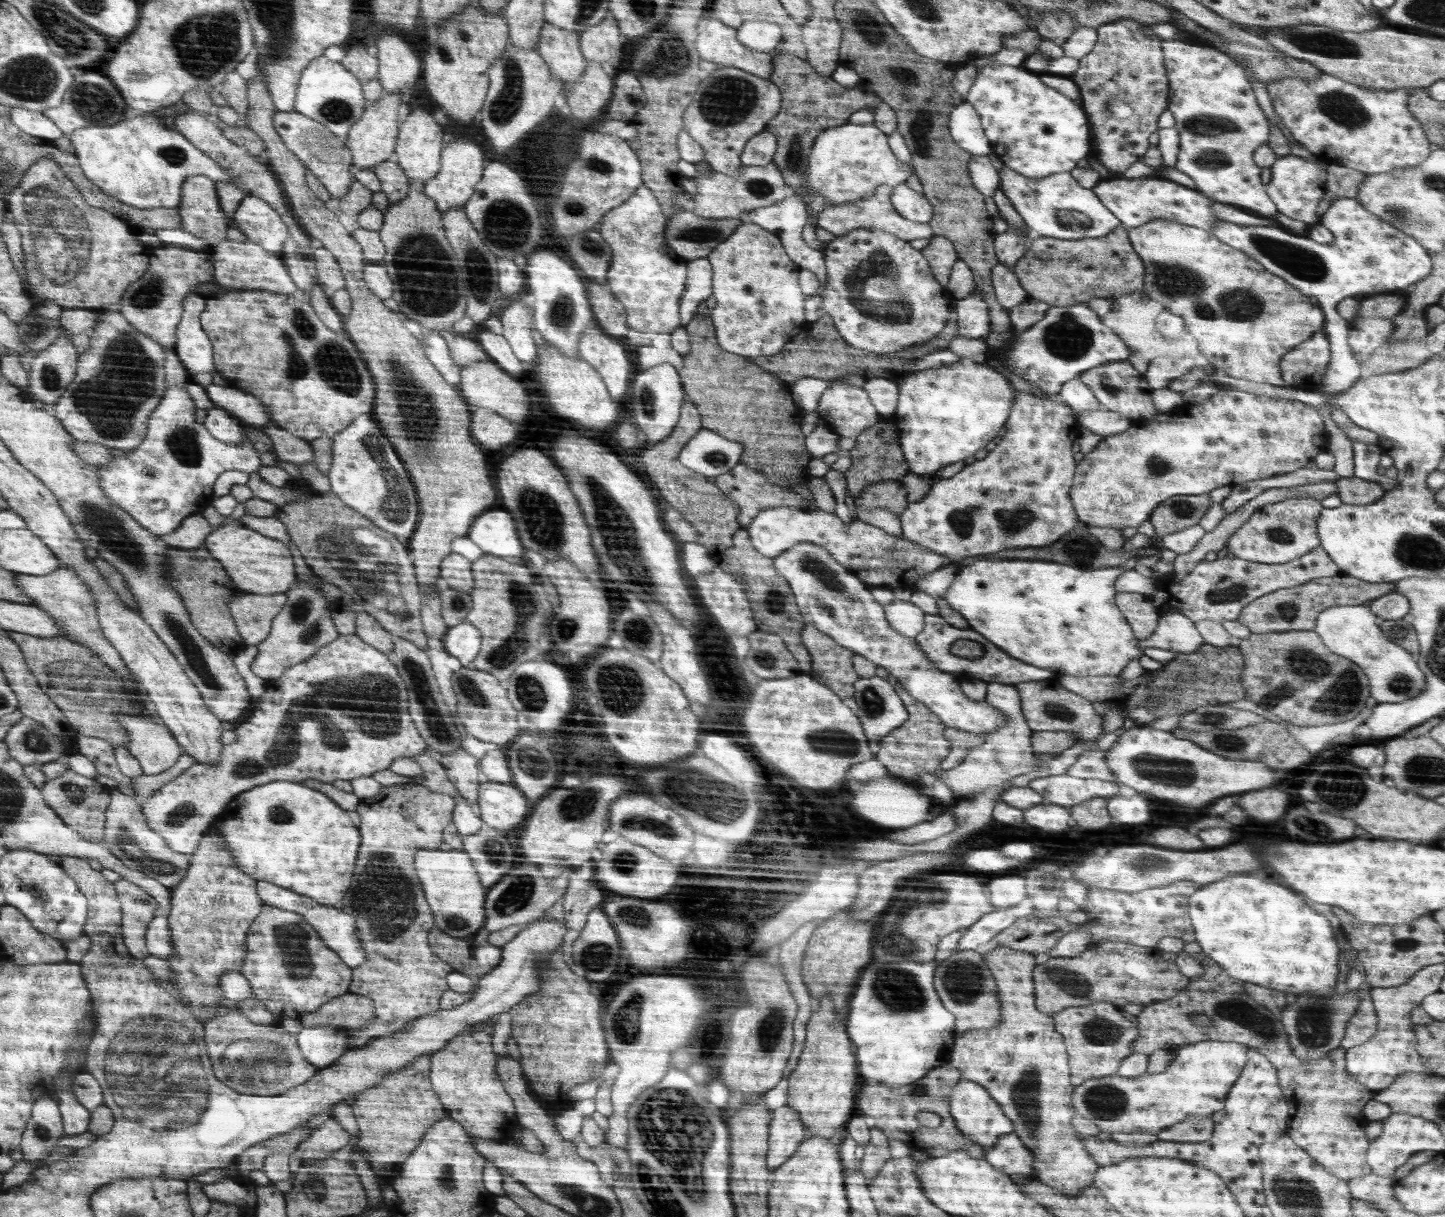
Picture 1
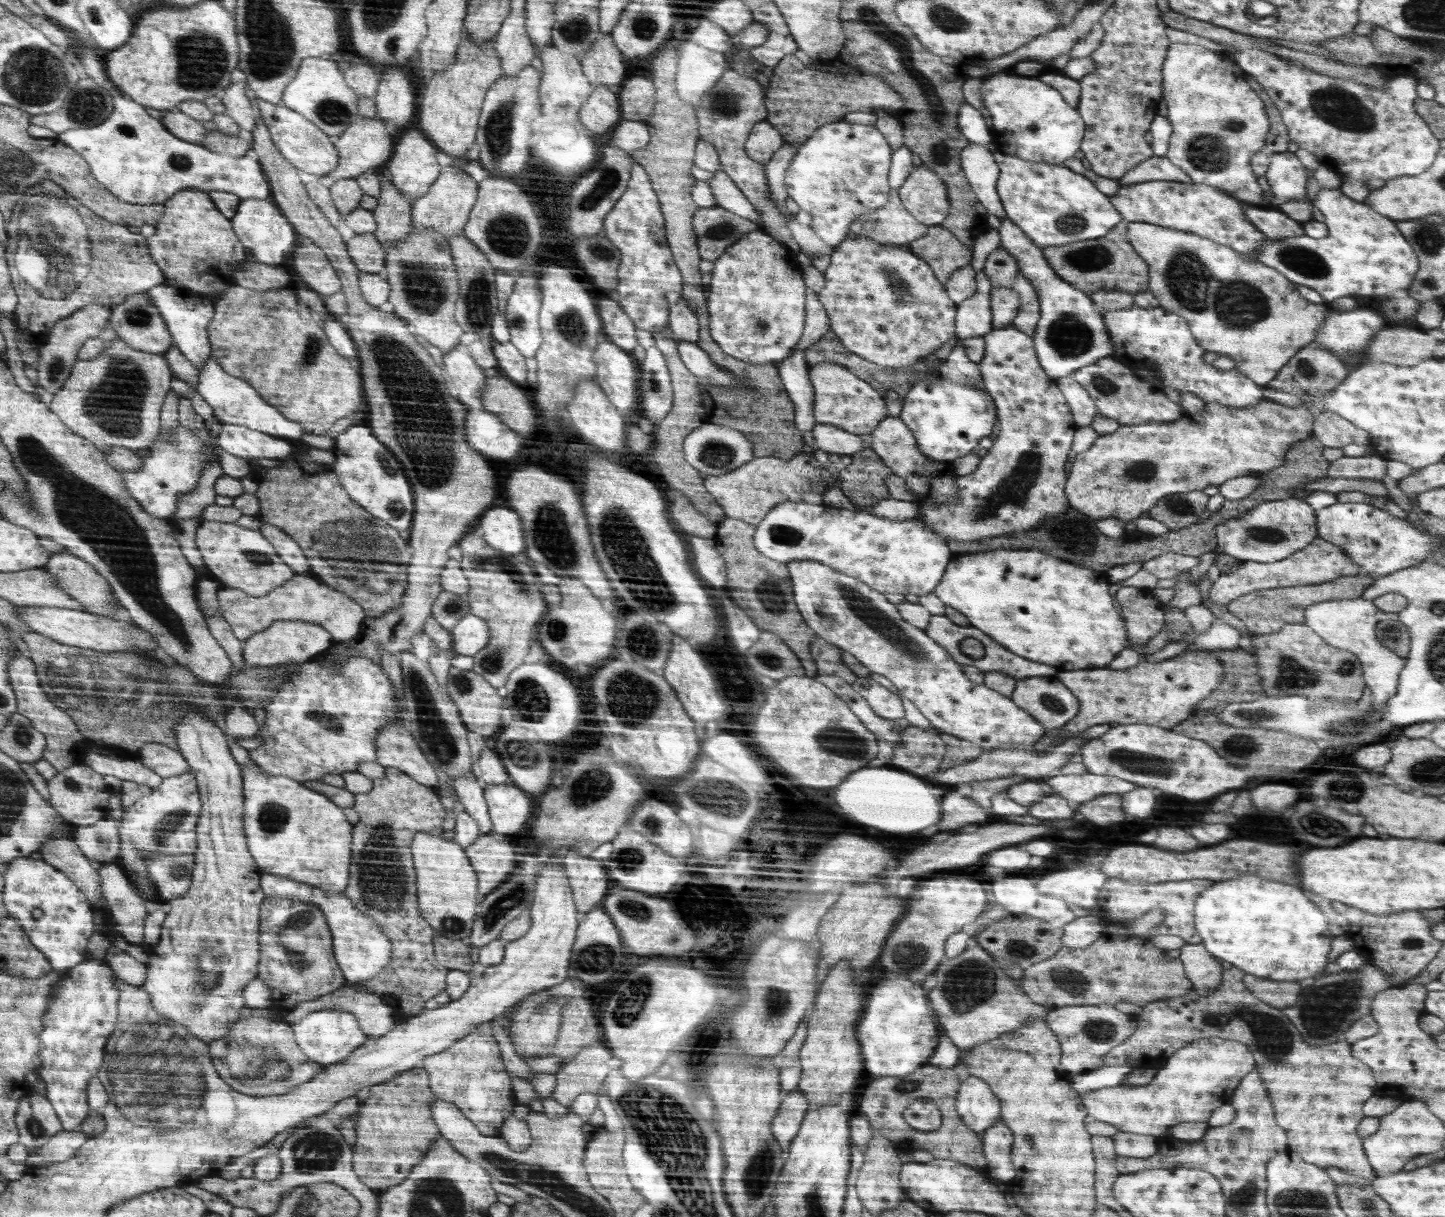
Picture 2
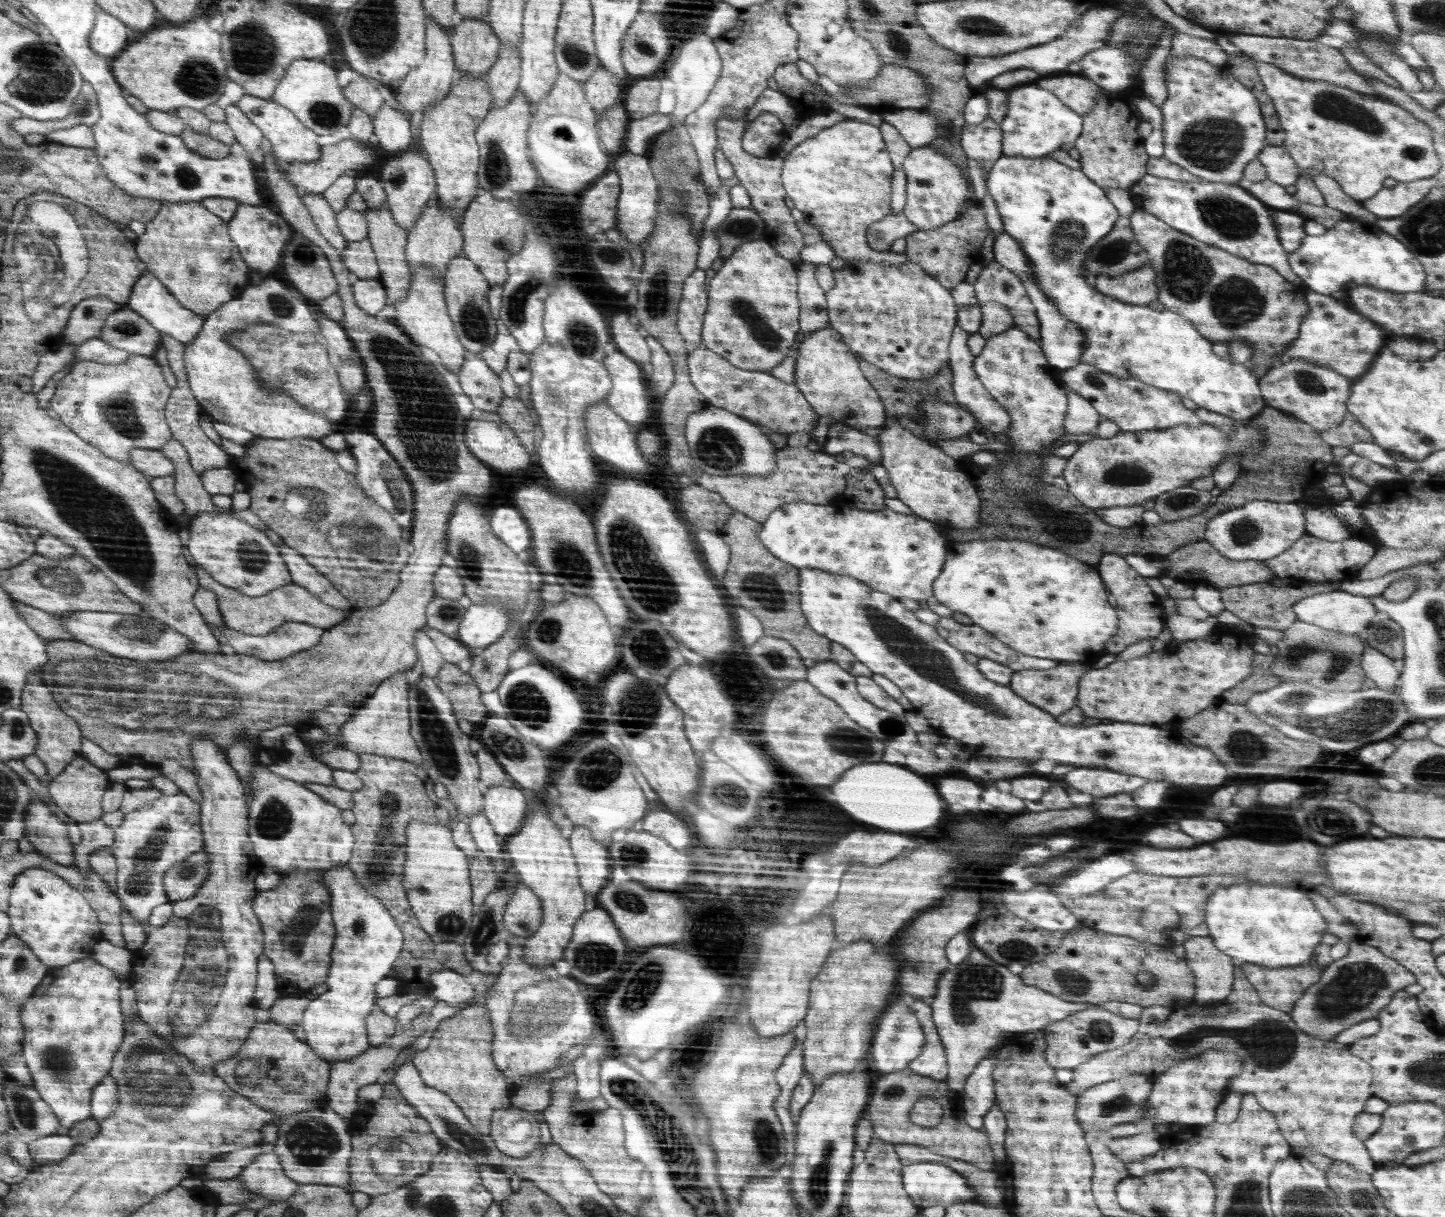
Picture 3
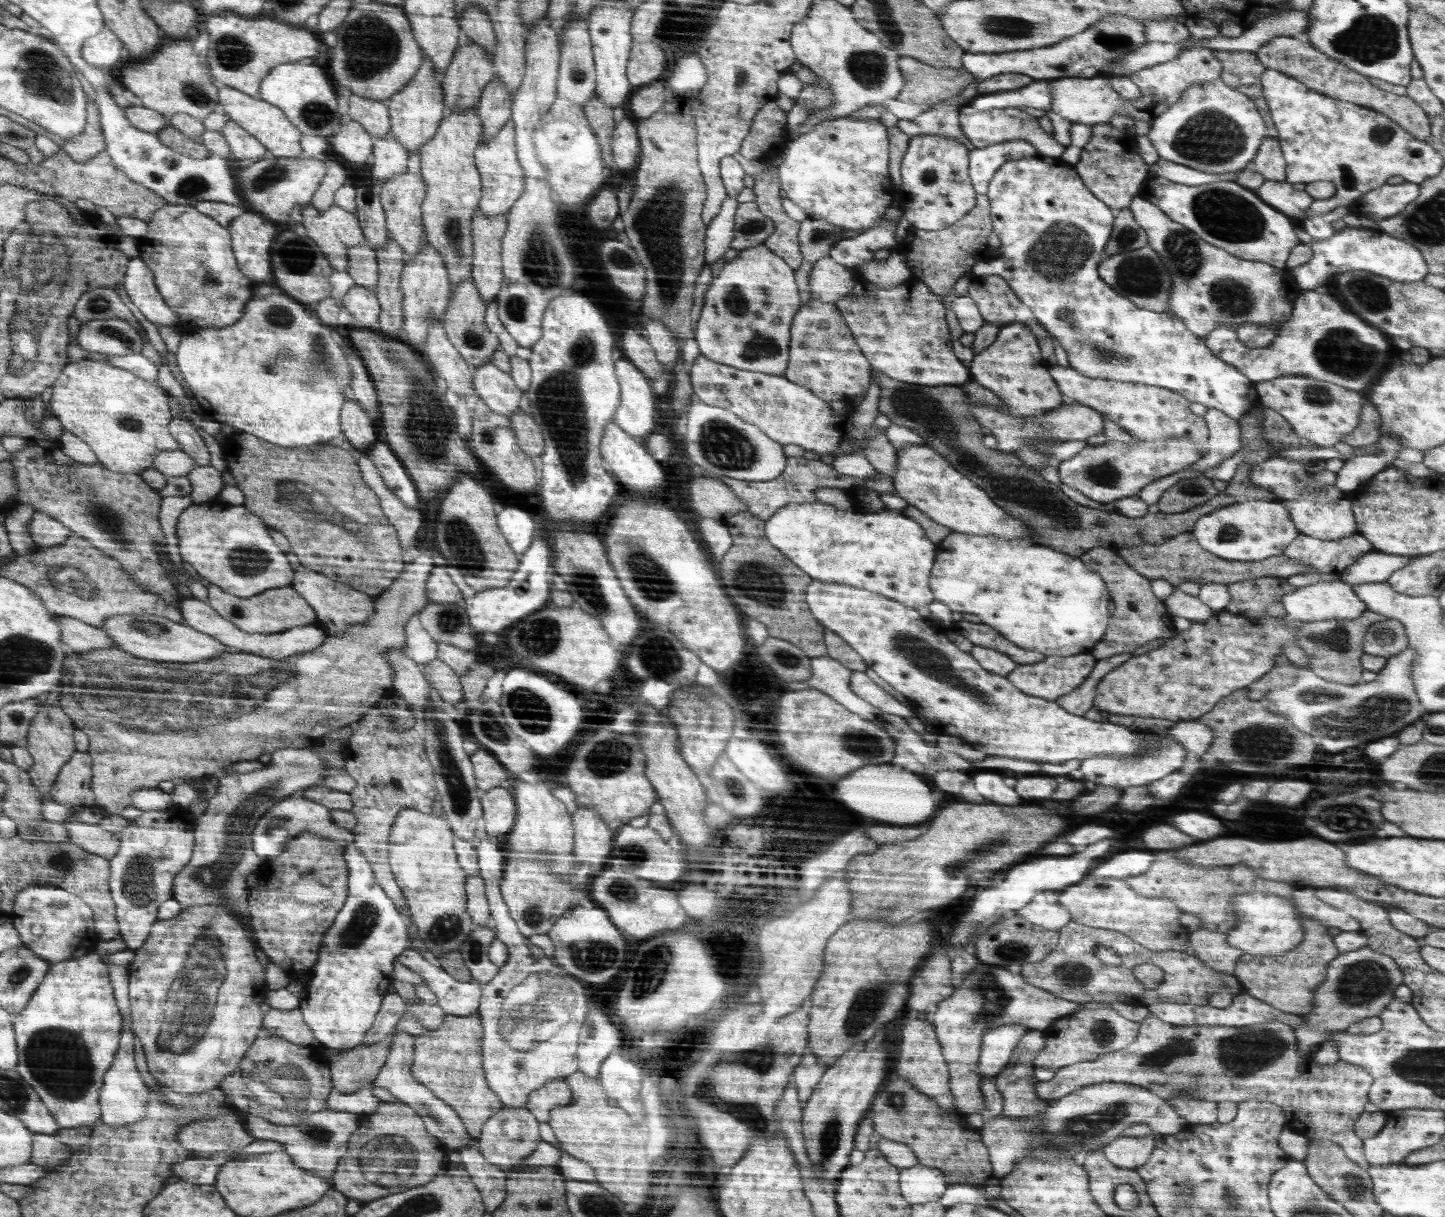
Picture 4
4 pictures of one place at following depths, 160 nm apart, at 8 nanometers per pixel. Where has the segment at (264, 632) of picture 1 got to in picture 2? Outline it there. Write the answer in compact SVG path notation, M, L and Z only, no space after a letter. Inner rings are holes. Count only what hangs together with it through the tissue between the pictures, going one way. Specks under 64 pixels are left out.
M295 574L282 586L259 597L250 596L239 588L222 586L217 599L223 617L232 627L234 636L241 641L266 630L276 621L315 622L326 627L334 641L349 641L360 632L361 622L366 617L359 602L317 577L304 574Z

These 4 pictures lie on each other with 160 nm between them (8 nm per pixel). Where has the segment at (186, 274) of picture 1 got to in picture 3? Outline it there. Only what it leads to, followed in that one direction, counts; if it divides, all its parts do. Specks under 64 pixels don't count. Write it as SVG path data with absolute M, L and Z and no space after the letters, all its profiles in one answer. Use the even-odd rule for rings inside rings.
M123 306L107 318L98 338L116 349L146 357L152 357L156 350L163 346L162 331L156 330L139 312L132 311L128 306Z

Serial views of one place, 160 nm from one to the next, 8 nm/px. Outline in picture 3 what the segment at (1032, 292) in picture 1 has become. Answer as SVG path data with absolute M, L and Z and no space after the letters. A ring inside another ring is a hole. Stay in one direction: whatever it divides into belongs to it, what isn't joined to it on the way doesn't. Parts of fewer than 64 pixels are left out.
M1118 217L1114 228L1084 256L1082 274L1087 279L1098 276L1116 278L1148 265L1149 259L1149 254L1136 240L1129 217Z

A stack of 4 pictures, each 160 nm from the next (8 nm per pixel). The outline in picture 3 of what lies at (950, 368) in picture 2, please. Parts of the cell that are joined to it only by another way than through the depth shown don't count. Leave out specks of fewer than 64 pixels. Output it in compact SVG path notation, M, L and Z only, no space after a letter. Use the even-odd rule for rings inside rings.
M956 325L951 334L949 343L949 366L953 374L953 390L957 404L963 406L974 419L981 430L991 430L994 434L1007 434L1009 432L1010 416L1004 411L1003 406L984 388L984 385L978 380L976 372L973 369L974 356L970 353L967 346L967 339L970 334Z

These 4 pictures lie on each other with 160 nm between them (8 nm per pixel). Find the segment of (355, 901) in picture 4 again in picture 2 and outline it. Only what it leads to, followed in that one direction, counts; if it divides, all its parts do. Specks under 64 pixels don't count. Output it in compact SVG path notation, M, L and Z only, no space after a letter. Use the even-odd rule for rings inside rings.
M262 873L262 890L267 897L290 898L306 902L323 910L330 924L333 936L333 953L343 972L347 984L363 982L374 978L390 961L392 943L388 935L380 928L371 915L364 914L355 907L344 894L328 894L321 888L296 882L291 878L282 878L273 874ZM324 1009L307 1014L297 1026L296 1043L303 1053L321 1065L332 1065L343 1061L346 1057L360 1049L367 1042L367 1034L359 1026L355 1015L342 1009Z

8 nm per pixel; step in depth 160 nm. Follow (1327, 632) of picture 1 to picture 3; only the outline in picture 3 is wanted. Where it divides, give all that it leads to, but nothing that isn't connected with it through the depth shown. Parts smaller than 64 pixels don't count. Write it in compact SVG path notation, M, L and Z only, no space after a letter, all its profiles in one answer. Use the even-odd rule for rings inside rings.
M1340 590L1307 596L1295 602L1292 608L1296 613L1297 620L1347 635L1358 635L1362 632L1371 624L1371 620L1377 612L1376 607L1368 597ZM1365 641L1364 644L1365 649L1361 656L1361 667L1365 672L1365 676L1374 680L1378 688L1393 691L1397 686L1396 681L1401 673L1395 667L1394 659L1372 648Z

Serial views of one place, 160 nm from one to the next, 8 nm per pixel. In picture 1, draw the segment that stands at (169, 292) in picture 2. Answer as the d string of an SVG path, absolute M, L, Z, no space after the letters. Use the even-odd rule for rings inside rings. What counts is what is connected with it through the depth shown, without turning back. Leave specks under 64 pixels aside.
M196 292L185 301L183 320L178 325L178 344L174 346L178 359L188 373L213 374L214 383L227 383L218 374L214 363L214 346L208 339L200 323L206 300L196 296Z

